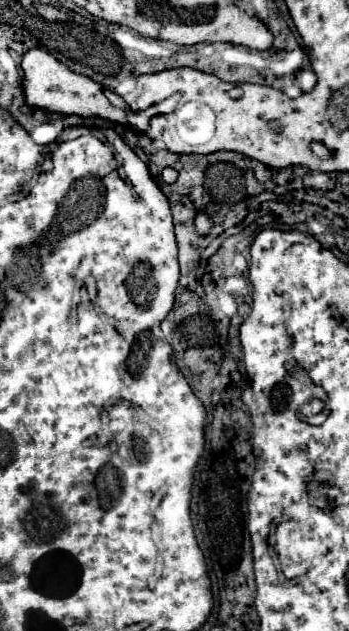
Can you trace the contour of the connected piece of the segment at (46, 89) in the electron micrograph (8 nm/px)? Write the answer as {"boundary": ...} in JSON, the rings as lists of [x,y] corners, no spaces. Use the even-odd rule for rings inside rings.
{"boundary":[[[31,49],[23,55],[23,75],[25,75],[25,97],[27,103],[33,107],[41,107],[47,111],[55,113],[65,113],[65,115],[81,115],[81,117],[93,117],[99,115],[103,119],[115,121],[115,123],[125,123],[125,111],[115,109],[109,99],[103,93],[103,87],[95,83],[93,79],[79,75],[71,71],[67,65],[57,61],[53,55],[49,55],[43,49]]]}

